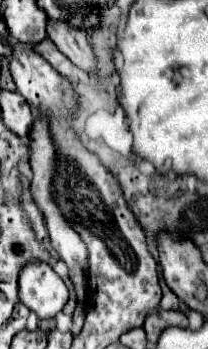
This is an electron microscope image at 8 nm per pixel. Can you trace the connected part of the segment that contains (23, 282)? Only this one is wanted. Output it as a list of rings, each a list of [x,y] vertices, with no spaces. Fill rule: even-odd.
[[[33,260],[21,268],[19,298],[39,318],[53,318],[65,306],[69,290],[47,262]]]

